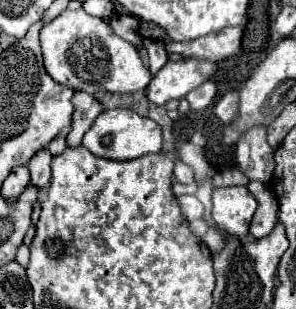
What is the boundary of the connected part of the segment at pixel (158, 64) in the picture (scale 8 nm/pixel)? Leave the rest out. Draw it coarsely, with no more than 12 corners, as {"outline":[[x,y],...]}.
{"outline":[[144,38],[150,72],[156,74],[168,62],[164,44]]}

